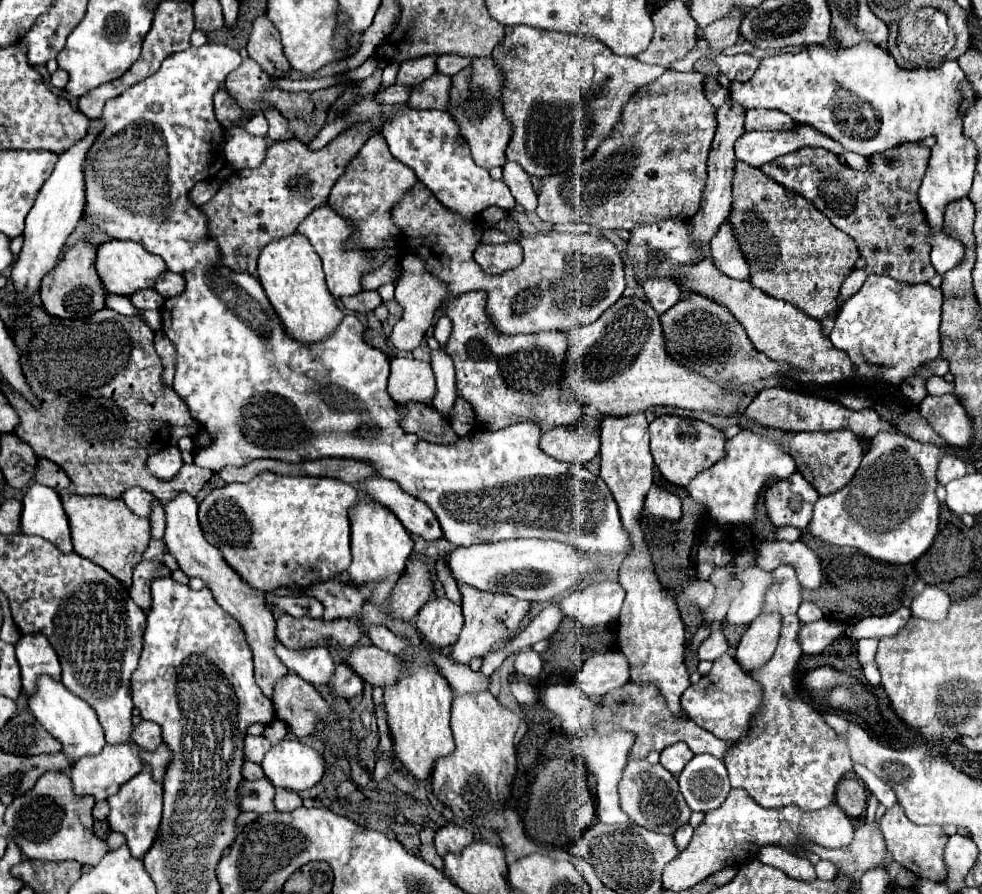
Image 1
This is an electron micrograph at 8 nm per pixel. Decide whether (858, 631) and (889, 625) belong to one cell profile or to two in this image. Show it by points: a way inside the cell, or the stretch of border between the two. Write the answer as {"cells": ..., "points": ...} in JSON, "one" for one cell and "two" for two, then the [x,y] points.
{"cells":"one","points":[[873,629]]}

